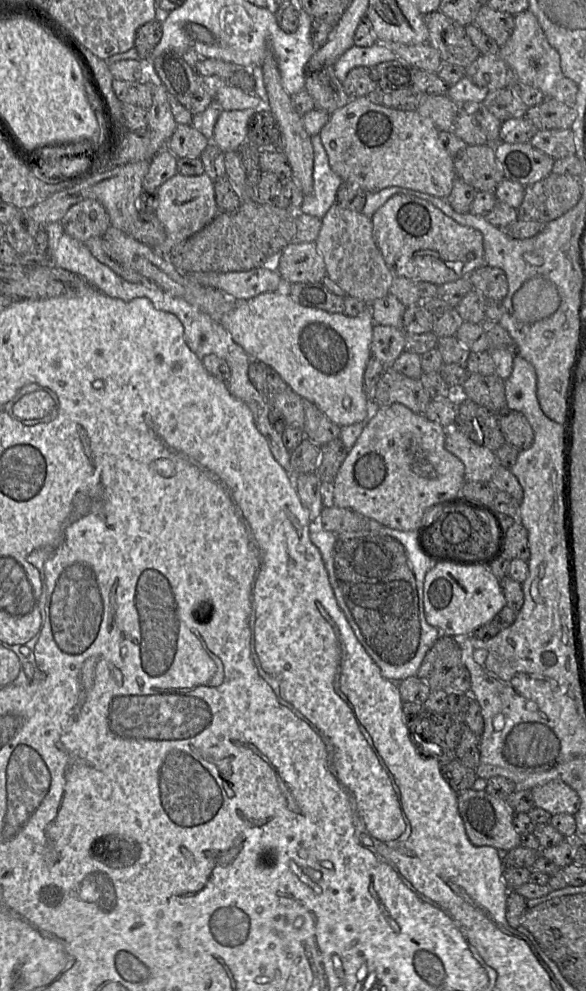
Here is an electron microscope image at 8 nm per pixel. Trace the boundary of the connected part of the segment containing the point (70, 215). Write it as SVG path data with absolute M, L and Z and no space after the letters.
M86 199L71 206L60 223L69 236L84 243L91 237L103 237L110 217L98 201Z

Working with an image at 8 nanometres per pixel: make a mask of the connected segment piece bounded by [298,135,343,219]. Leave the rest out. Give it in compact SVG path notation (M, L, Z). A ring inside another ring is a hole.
M319 135L311 136L311 143L314 151L313 190L311 194L304 195L298 213L322 219L336 204L337 191L343 181L331 169Z

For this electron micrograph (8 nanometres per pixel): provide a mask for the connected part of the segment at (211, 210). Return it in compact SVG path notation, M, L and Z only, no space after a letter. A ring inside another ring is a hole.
M205 172L196 176L175 174L156 191L155 214L165 228L166 238L159 247L151 248L169 258L172 248L201 231L218 213L214 181Z

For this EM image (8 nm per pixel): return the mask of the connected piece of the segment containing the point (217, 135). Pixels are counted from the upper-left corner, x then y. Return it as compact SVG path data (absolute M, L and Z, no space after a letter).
M253 109L221 111L215 124L212 142L222 152L236 152L246 142L246 124Z

